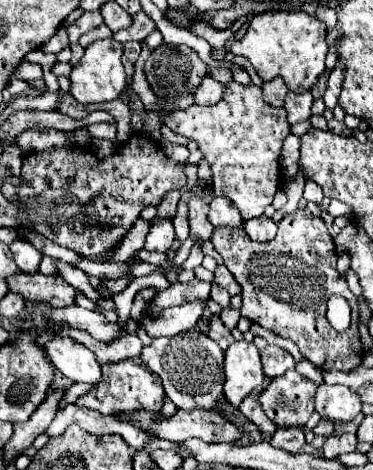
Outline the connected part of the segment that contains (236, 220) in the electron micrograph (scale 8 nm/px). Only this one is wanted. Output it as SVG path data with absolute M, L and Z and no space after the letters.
M215 196L209 204L209 222L215 228L227 226L227 228L243 230L243 220L241 220L241 214L239 214L237 206L231 200L221 198L221 196Z

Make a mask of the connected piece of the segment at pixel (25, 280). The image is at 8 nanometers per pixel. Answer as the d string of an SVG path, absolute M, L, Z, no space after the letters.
M15 274L7 278L9 290L17 292L29 300L41 300L49 302L55 308L73 306L75 296L79 290L75 290L71 284L67 284L61 276L45 276L45 274Z

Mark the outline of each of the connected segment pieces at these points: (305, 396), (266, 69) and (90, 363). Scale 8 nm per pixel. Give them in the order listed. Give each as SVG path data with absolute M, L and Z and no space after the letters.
M287 370L287 374L271 380L267 390L259 396L259 402L265 410L265 414L279 426L305 424L309 420L311 412L315 410L315 390L317 390L317 386L311 380L299 376L295 370Z
M305 12L257 14L249 22L245 36L231 44L231 52L245 56L265 82L281 76L289 90L303 94L317 82L319 74L325 72L325 56L329 50L325 38L327 28L323 26L323 22Z
M53 338L45 344L53 366L73 382L99 384L103 380L95 354L71 338Z

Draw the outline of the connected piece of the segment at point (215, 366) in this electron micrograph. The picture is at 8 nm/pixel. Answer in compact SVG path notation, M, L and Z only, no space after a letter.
M189 330L185 334L177 334L173 338L155 338L149 346L143 346L141 356L139 356L159 378L163 380L165 394L167 398L181 410L193 410L193 408L203 408L203 410L215 410L221 414L221 408L217 408L217 402L223 400L223 350L203 332L199 330Z

